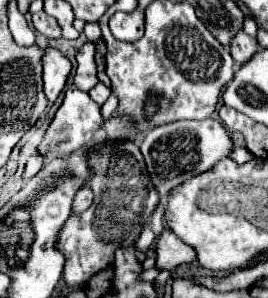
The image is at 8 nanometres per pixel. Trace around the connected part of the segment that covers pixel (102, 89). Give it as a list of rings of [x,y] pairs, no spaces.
[[[98,83],[98,85],[96,85],[94,89],[90,89],[88,93],[90,93],[90,97],[92,97],[98,105],[102,105],[102,103],[110,97],[110,89],[108,89],[104,83]]]

